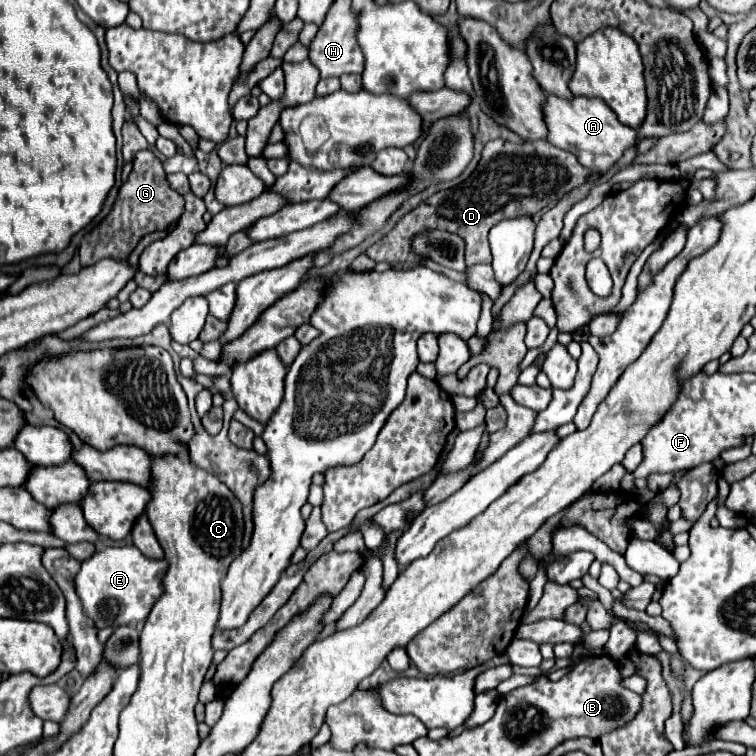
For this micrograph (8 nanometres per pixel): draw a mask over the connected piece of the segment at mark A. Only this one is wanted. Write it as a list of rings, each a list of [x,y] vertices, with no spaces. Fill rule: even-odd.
[[[548,96],[544,104],[544,116],[548,120],[548,142],[572,152],[584,168],[596,174],[606,174],[622,158],[622,154],[638,142],[636,130],[622,124],[614,110],[598,98],[580,96],[572,100],[560,100]]]

